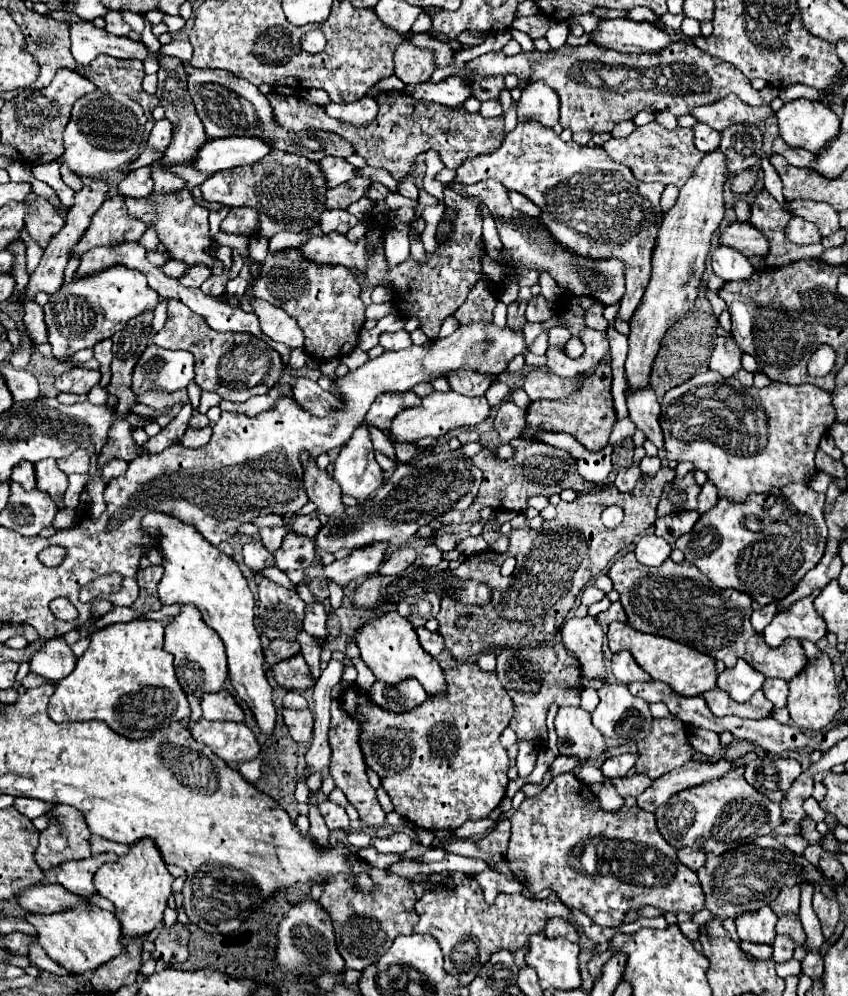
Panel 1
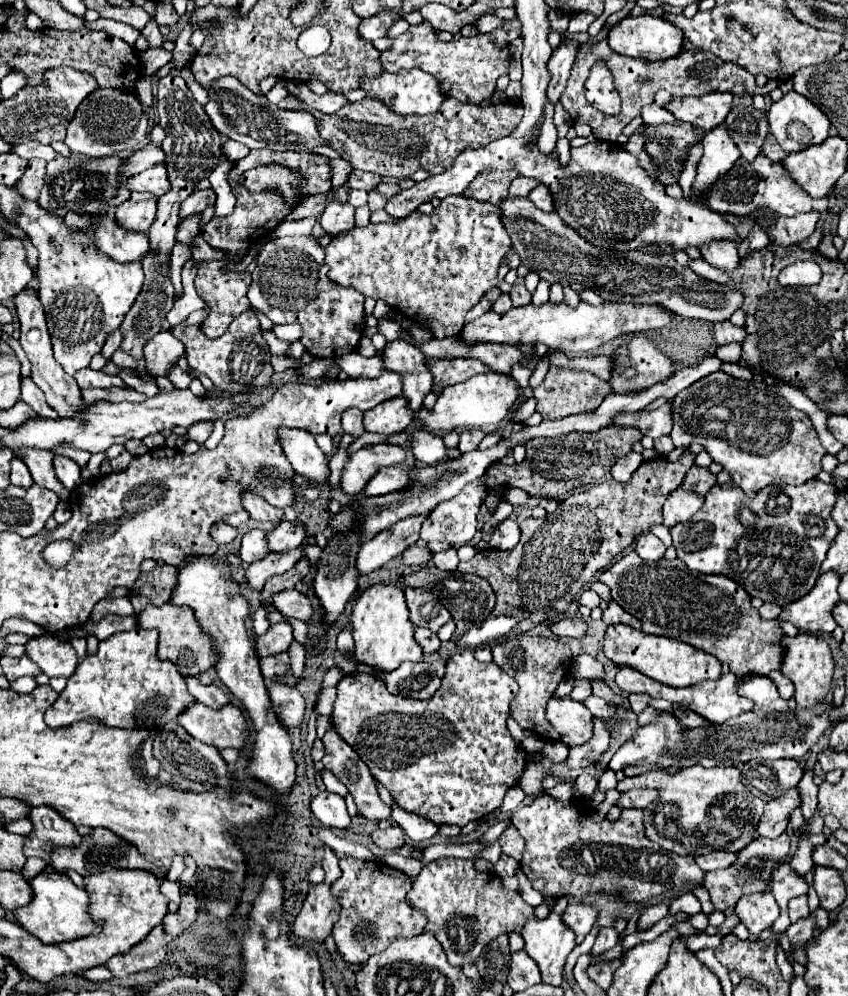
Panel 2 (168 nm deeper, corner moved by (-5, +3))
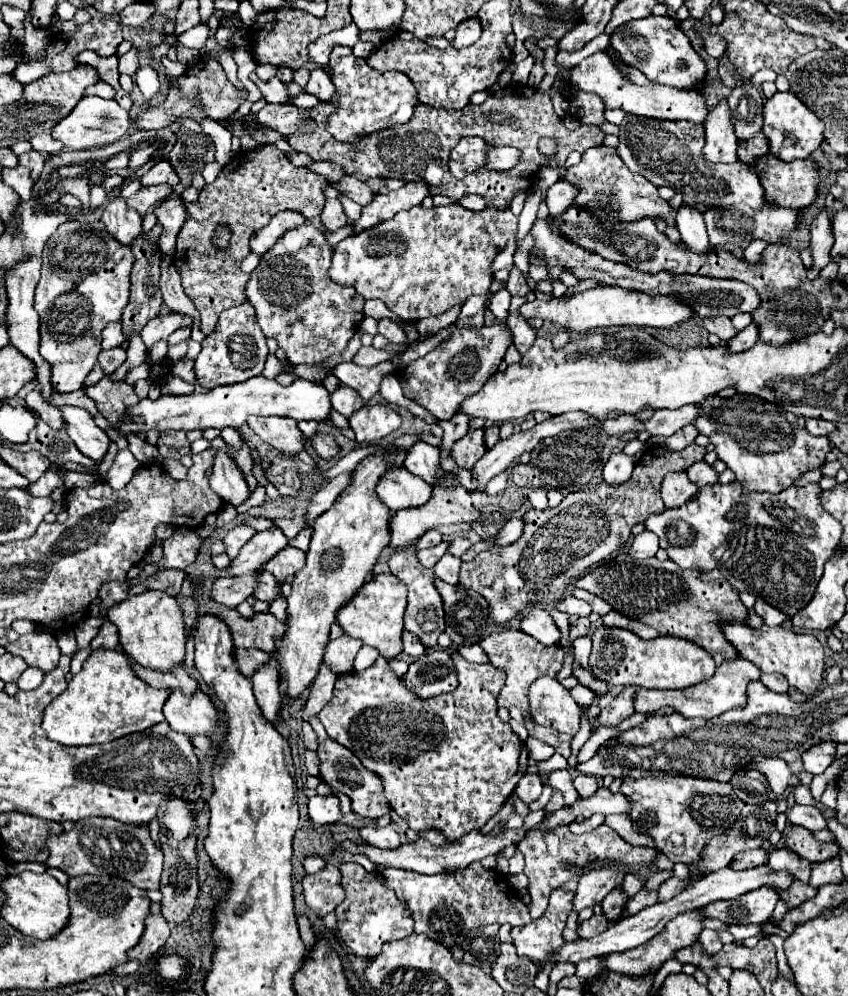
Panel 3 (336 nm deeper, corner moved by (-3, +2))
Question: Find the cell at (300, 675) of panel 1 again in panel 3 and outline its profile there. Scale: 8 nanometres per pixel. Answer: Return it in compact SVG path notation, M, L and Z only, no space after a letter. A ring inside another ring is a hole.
M235 649L235 661L237 661L239 673L243 673L245 677L251 677L259 665L267 663L267 659L269 655L259 649Z

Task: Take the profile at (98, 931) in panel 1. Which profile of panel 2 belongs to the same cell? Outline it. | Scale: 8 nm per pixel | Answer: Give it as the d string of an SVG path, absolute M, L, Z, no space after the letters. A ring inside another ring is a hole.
M45 870L37 874L31 882L31 888L35 892L33 902L27 906L17 908L13 914L17 922L37 936L43 944L59 944L59 942L69 942L69 940L79 940L85 938L93 932L101 932L101 924L89 918L89 896L85 890L77 888L69 876L53 870Z

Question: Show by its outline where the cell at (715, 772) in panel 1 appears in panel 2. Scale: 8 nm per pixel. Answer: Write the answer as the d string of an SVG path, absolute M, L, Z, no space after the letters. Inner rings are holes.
M629 790L623 792L617 806L625 808L647 808L653 800L657 800L657 790Z

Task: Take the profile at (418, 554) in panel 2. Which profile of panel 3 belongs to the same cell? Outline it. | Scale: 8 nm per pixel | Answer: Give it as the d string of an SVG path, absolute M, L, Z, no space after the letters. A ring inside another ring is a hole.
M441 541L437 547L431 547L431 549L425 549L425 551L417 551L417 559L423 567L433 567L445 553L447 553L447 547L449 547L449 541Z

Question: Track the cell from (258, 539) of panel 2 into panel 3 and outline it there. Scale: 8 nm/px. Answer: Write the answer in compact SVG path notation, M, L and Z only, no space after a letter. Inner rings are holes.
M245 525L233 527L233 529L225 535L225 539L223 539L223 543L225 543L225 553L229 555L229 559L235 559L237 553L239 553L239 549L241 549L253 535L255 535L255 529L251 529L251 527L245 527Z

